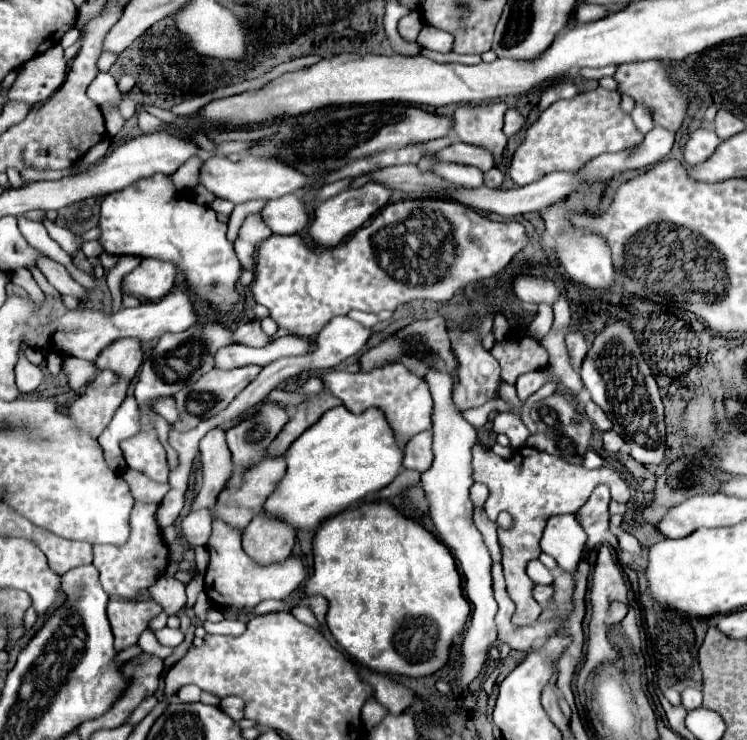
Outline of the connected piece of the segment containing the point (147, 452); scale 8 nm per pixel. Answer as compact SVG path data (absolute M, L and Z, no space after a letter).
M140 412L140 416L142 416L142 434L128 438L120 444L126 464L156 482L168 482L170 468L166 462L166 450L158 442L154 424L148 418L148 414Z

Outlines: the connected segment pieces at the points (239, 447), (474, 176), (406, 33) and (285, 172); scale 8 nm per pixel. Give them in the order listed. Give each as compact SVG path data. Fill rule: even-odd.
M274 402L258 404L252 418L242 420L240 424L226 430L228 448L236 466L248 468L262 460L266 446L276 438L282 426L290 420L286 408Z
M438 162L434 166L434 174L444 178L450 184L456 186L470 186L470 188L480 188L484 184L484 174L478 168L472 166L462 166L462 164L452 164L452 162Z
M412 10L408 16L404 16L400 22L398 22L398 32L404 40L416 40L418 32L422 30L424 26L424 20L420 16L418 10Z
M212 156L200 166L200 184L206 186L206 190L210 190L214 196L240 204L252 198L272 200L296 192L308 184L308 178L304 174L290 170L290 166L282 166L282 162L274 162L272 158L242 156L238 162L230 162L228 158Z

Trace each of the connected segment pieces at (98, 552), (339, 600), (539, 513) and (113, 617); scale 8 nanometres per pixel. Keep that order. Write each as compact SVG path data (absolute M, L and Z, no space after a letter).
M136 504L132 508L132 534L128 542L120 548L116 546L94 546L94 566L100 572L102 588L110 596L136 598L136 594L154 584L156 574L164 572L168 566L168 546L162 540L160 528L156 524L156 504Z
M376 500L376 502L362 502L358 504L356 510L342 510L330 518L326 518L318 532L314 534L314 542L312 542L312 552L314 552L314 574L312 578L306 582L306 596L324 596L328 600L328 612L326 612L326 622L328 628L334 636L334 640L338 642L338 646L354 660L358 660L360 664L376 670L376 672L396 672L402 676L428 676L436 670L440 670L446 660L448 660L448 648L450 644L462 634L468 614L470 614L470 604L468 600L462 596L462 588L460 588L460 574L454 562L454 556L450 554L450 550L440 544L440 540L428 532L424 526L420 526L418 522L414 522L412 518L404 516L402 512L398 512L392 504L388 504L386 500Z
M476 442L472 446L472 478L474 482L482 482L488 486L490 494L484 504L484 510L490 520L496 520L500 512L512 514L512 528L498 528L498 544L502 548L502 566L506 576L506 588L516 604L516 612L512 616L512 624L526 626L538 620L542 608L532 598L534 582L526 576L526 564L540 556L540 538L546 526L546 520L554 514L576 512L592 494L598 484L606 484L616 502L628 502L630 488L628 484L610 468L602 466L596 470L586 470L582 466L574 466L562 462L562 458L554 458L546 452L534 448L518 448L510 460L502 460L488 446Z
M110 600L108 620L114 634L114 650L122 652L136 646L138 636L148 628L152 614L158 614L160 606L154 600Z

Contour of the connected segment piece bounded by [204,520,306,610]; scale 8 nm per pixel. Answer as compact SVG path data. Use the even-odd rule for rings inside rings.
M220 520L212 522L212 534L210 534L210 542L208 542L210 566L204 574L204 588L206 588L208 598L218 606L250 610L262 600L268 600L268 598L282 600L282 598L290 596L290 592L294 592L306 576L302 562L298 558L290 556L286 562L270 564L270 566L262 568L244 554L242 546L240 546L240 536L242 536L240 530L234 530Z

